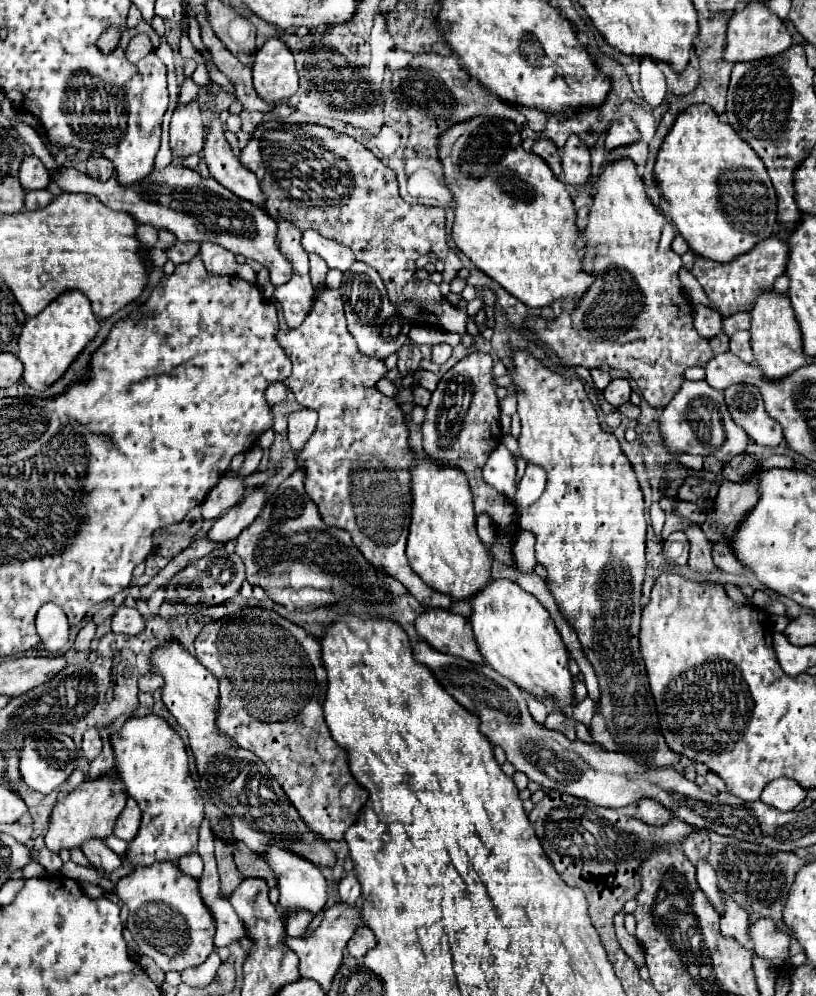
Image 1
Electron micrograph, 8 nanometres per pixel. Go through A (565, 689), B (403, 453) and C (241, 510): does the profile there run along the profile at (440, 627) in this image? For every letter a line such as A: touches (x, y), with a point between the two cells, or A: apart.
A: touches (476, 642)
B: touches (437, 608)
C: apart

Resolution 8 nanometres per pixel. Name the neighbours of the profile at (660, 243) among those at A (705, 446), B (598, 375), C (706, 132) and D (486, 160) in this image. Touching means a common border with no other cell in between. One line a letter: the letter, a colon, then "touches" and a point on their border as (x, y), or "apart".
A: touches (674, 394)
B: touches (600, 367)
C: touches (664, 215)
D: touches (590, 284)

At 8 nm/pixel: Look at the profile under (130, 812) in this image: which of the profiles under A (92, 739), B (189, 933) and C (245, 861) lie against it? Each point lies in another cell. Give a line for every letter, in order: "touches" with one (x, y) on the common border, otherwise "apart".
A: apart
B: apart
C: apart

